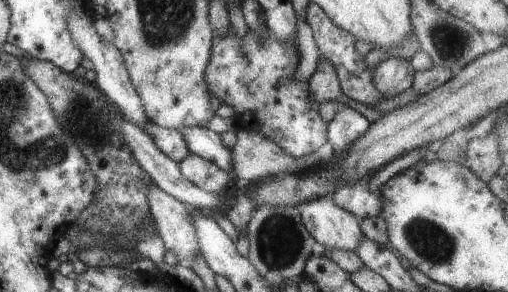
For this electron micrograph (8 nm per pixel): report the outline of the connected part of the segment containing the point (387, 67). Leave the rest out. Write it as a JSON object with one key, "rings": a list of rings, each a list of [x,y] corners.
{"rings":[[[383,56],[378,60],[378,67],[372,71],[371,80],[384,99],[398,94],[404,95],[412,89],[414,68],[405,58]]]}

